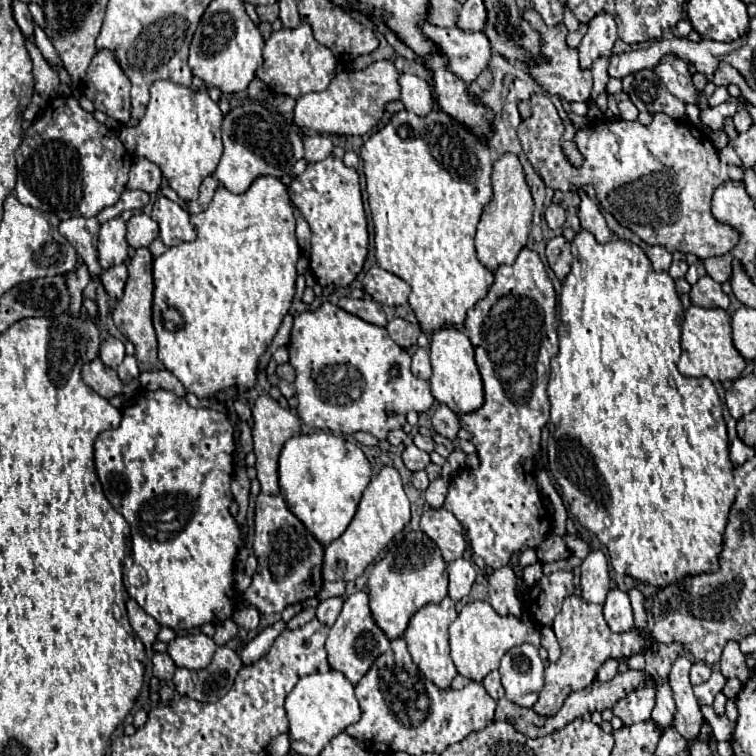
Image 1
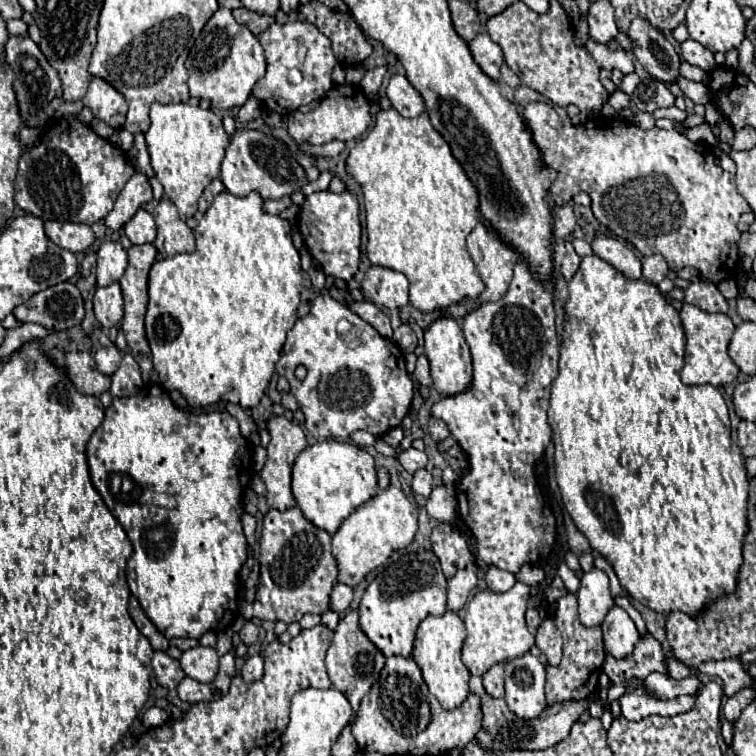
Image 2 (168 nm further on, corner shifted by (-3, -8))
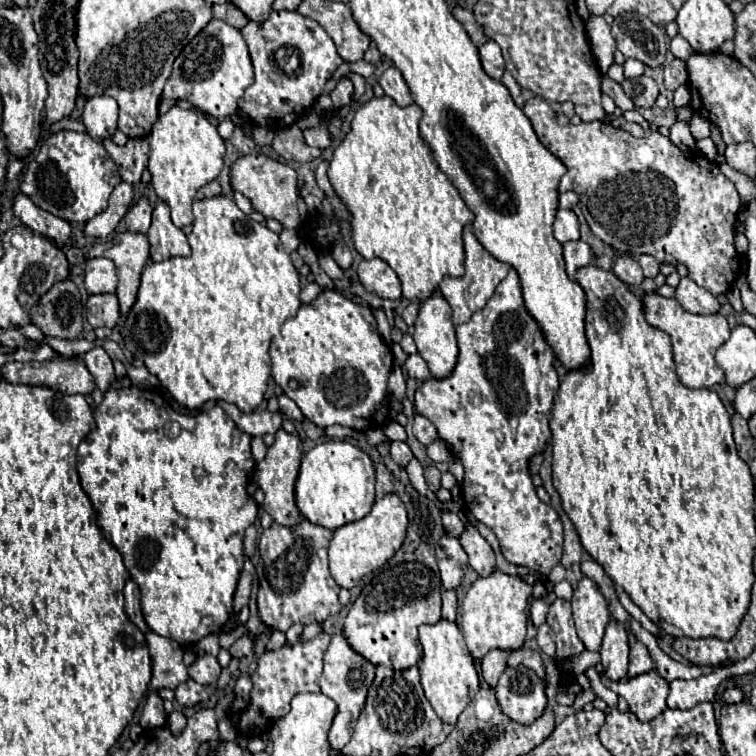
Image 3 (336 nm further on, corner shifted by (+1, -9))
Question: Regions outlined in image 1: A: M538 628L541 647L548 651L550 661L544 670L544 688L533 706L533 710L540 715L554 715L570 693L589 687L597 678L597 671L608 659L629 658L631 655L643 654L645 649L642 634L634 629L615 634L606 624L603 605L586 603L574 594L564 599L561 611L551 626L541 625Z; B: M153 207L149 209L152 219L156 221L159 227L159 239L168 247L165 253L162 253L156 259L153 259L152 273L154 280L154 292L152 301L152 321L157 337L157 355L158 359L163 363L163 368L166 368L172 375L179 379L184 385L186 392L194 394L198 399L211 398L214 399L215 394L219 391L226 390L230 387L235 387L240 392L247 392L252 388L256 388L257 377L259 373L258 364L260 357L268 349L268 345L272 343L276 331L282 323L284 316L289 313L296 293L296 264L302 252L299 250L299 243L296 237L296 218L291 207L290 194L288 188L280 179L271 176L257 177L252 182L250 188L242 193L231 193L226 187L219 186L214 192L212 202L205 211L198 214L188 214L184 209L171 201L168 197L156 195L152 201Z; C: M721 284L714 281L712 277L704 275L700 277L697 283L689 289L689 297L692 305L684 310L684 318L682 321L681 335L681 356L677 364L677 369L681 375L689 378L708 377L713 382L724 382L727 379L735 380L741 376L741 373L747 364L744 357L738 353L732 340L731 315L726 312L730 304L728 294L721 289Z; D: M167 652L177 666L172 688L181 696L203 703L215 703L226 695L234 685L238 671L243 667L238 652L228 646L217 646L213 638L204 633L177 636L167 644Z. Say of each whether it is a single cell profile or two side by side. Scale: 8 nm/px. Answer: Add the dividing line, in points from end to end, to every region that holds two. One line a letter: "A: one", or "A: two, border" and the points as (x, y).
A: two, border (551, 625), (560, 653), (557, 659), (550, 664)
B: two, border (189, 214), (188, 220), (194, 229), (195, 238), (168, 247)
C: two, border (692, 304), (708, 308), (719, 307), (725, 310)
D: two, border (217, 646), (211, 660), (204, 668), (177, 668)

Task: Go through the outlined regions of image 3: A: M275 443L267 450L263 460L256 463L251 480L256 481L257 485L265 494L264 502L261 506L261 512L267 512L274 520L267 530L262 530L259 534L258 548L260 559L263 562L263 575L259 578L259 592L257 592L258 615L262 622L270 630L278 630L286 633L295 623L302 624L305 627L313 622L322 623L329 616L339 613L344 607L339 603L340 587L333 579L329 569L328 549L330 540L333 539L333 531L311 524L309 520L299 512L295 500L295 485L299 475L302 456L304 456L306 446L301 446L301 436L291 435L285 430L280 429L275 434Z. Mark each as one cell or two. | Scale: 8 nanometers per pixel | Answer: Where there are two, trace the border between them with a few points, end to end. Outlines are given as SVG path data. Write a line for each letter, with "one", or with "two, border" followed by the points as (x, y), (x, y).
A: two, border (304, 519), (292, 528), (287, 525), (274, 523)

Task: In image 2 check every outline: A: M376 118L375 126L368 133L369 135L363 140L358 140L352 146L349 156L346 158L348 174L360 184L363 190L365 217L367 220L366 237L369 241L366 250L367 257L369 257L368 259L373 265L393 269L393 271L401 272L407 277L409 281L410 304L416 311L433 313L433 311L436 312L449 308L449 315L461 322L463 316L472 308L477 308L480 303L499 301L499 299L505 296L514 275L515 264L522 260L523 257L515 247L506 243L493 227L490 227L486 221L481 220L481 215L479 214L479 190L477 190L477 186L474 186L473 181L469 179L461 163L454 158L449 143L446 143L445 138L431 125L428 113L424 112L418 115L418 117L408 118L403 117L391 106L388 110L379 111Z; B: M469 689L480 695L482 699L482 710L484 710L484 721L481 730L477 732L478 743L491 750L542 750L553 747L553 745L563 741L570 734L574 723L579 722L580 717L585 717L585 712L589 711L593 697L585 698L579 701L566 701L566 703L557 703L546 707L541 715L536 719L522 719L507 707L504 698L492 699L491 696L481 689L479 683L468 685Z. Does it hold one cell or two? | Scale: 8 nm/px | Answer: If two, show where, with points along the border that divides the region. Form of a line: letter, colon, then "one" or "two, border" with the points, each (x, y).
A: two, border (480, 219), (469, 232), (465, 242), (484, 289), (473, 301), (465, 299), (447, 307)
B: one

